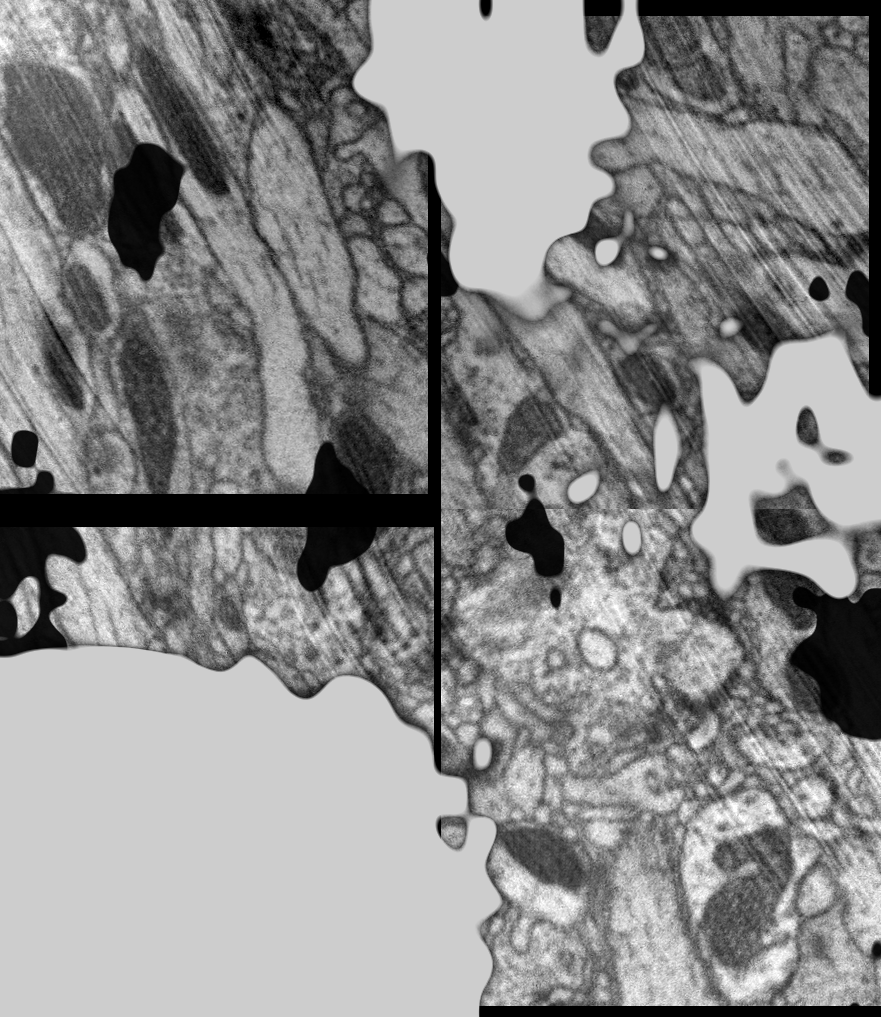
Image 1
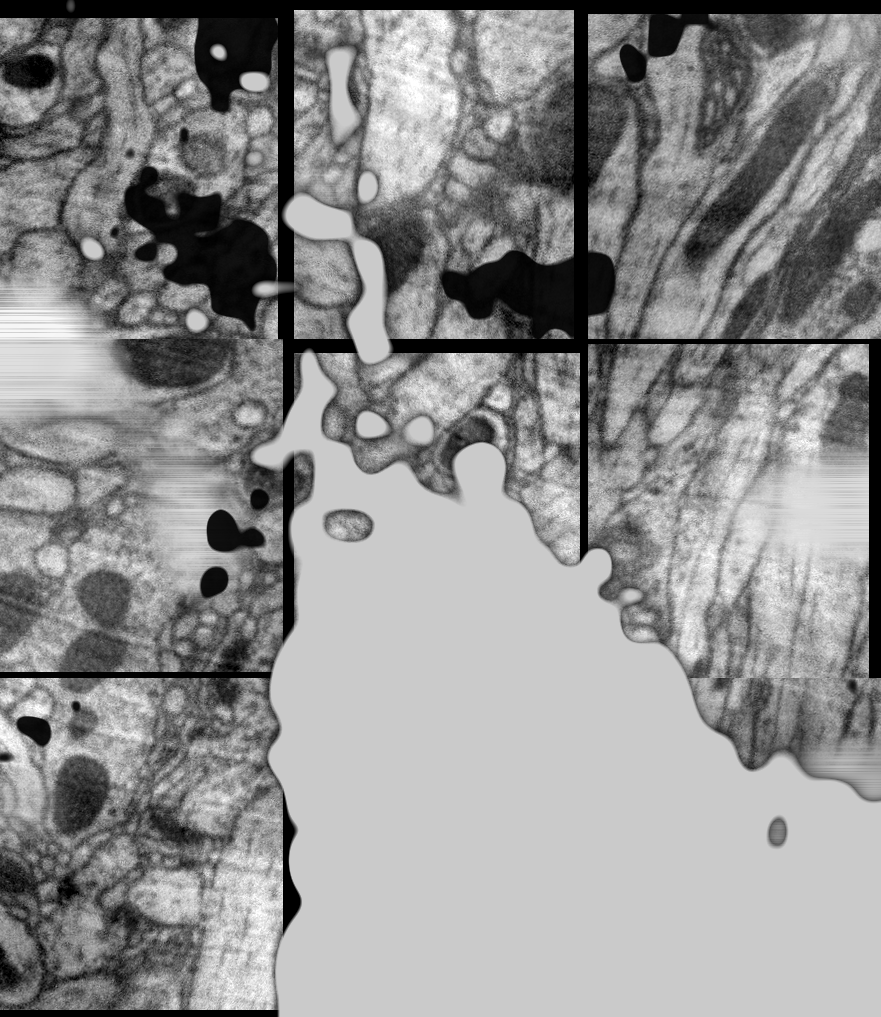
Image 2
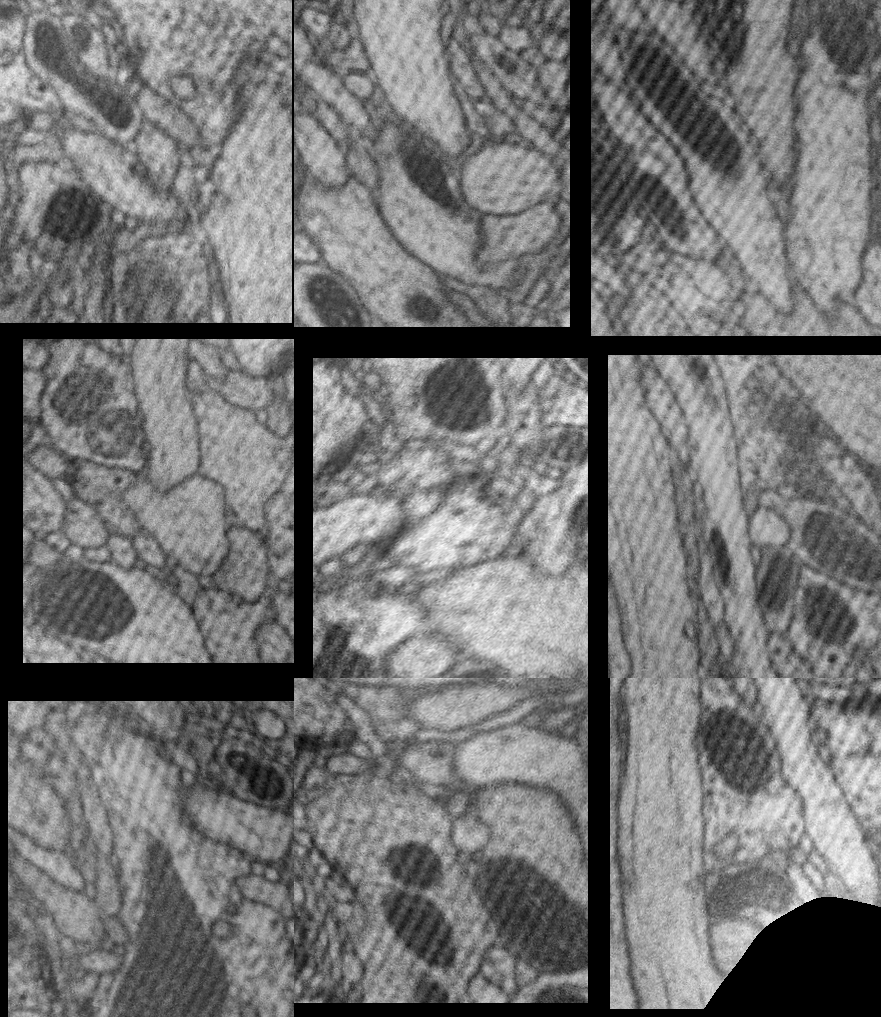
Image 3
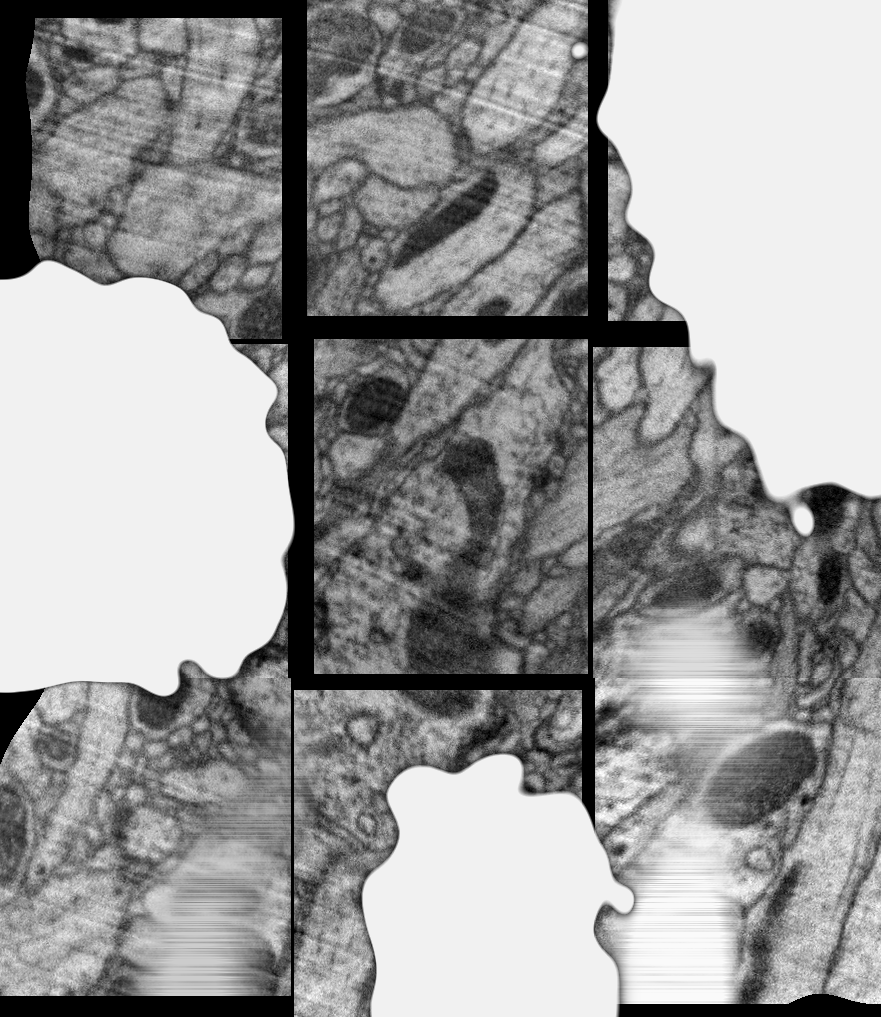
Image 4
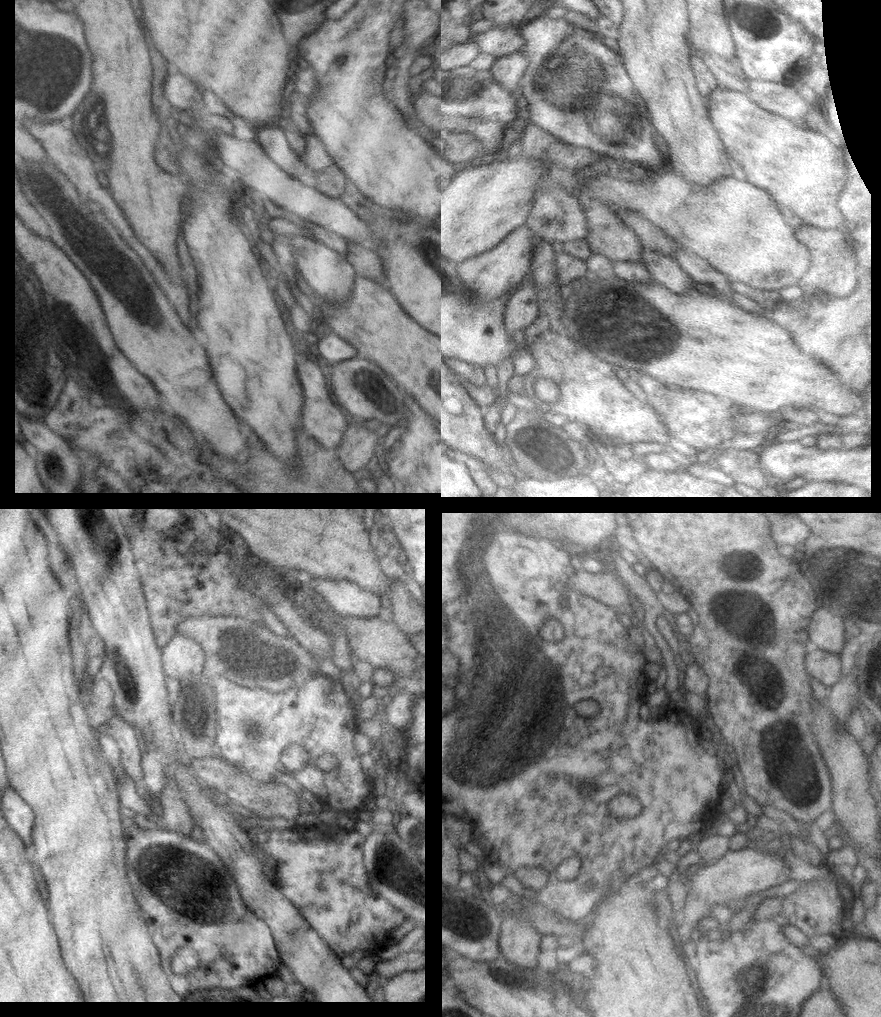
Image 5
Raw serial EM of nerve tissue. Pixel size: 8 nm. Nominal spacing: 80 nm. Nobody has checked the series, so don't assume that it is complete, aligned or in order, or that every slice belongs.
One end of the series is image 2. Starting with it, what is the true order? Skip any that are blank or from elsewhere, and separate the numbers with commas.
2, 3, 5, 4, 1

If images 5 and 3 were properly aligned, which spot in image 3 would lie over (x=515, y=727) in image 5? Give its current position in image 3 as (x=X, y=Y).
(x=179, y=1008)

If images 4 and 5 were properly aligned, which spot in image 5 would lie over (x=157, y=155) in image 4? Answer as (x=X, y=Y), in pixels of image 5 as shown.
(x=738, y=168)

